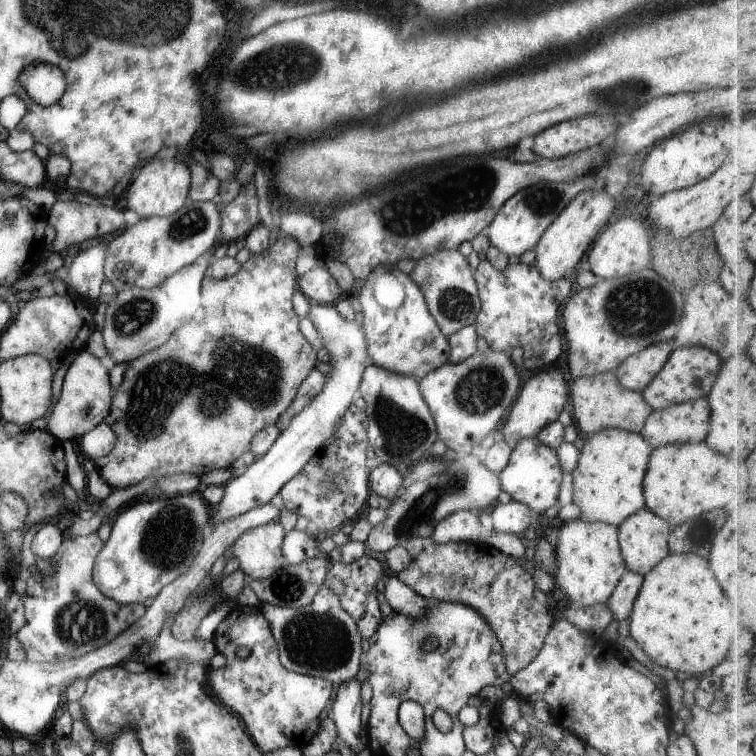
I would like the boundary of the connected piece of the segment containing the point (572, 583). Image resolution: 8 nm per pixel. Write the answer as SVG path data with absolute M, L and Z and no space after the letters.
M574 519L565 523L554 546L557 564L553 569L554 582L564 588L574 606L589 607L606 603L627 571L619 543L618 527L600 521L584 522Z

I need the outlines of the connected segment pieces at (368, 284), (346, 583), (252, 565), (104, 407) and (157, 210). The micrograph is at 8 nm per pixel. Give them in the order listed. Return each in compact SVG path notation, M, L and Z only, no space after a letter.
M376 265L367 276L364 286L356 294L359 297L366 335L367 354L370 362L391 370L396 374L412 375L422 380L429 372L436 370L448 361L450 345L448 337L442 334L440 327L428 310L421 288L410 274L398 269L397 265Z
M365 553L364 556L350 564L344 562L332 563L324 577L323 584L328 585L340 597L340 605L355 620L356 626L364 639L369 639L383 620L380 611L382 597L376 590L376 583L380 579L385 580L386 575L387 570L384 564Z
M280 522L266 523L243 532L230 546L248 579L262 580L287 564L282 543L286 530Z
M82 350L66 371L59 399L50 410L45 430L59 441L71 441L78 436L82 437L106 420L113 401L112 391L109 370L96 356Z
M179 157L168 159L150 160L146 162L138 172L136 178L129 184L128 188L128 209L134 210L140 218L165 217L184 206L188 196L188 189L191 183L191 172Z

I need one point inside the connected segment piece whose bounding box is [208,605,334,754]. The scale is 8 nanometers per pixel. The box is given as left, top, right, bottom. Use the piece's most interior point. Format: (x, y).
(280, 708)

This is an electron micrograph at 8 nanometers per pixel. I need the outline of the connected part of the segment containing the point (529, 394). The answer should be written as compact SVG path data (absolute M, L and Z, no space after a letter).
M546 370L538 372L534 378L530 378L519 390L518 396L514 401L514 406L510 410L510 415L504 428L501 429L504 434L504 441L510 448L516 448L516 445L525 438L536 437L538 441L544 443L550 448L556 449L563 441L564 426L558 421L558 416L570 396L566 382L562 377L560 370Z

